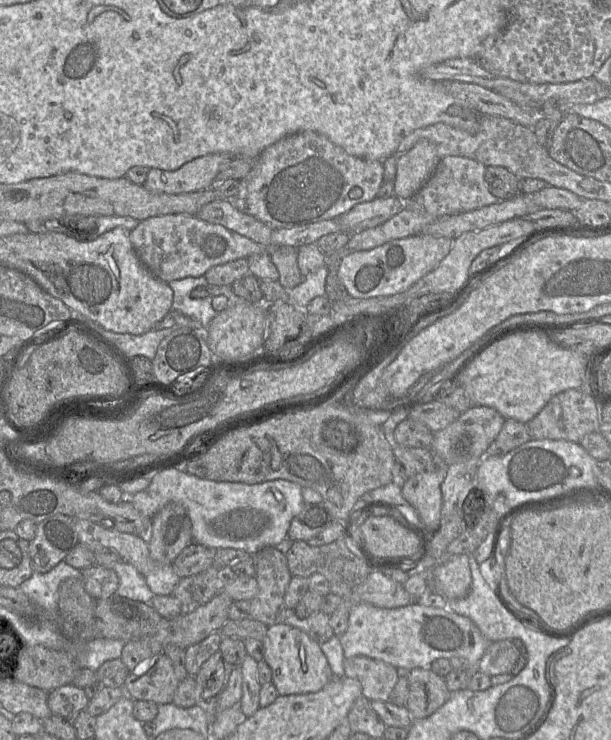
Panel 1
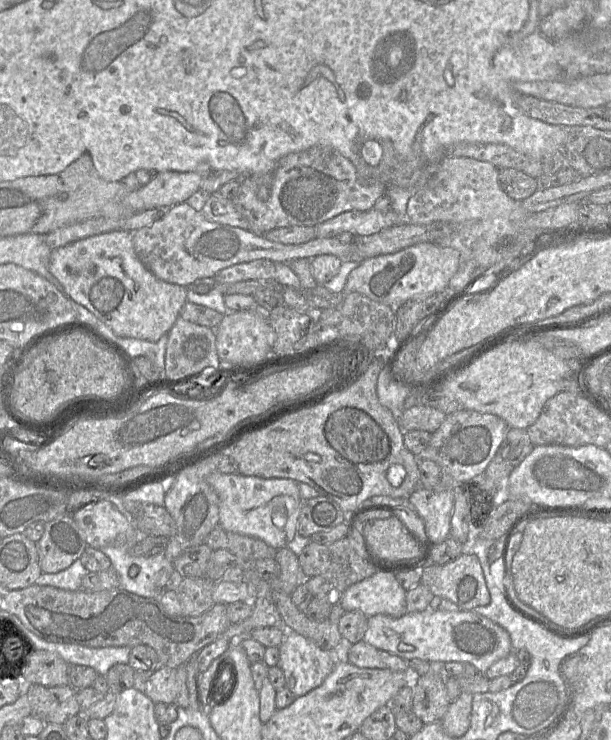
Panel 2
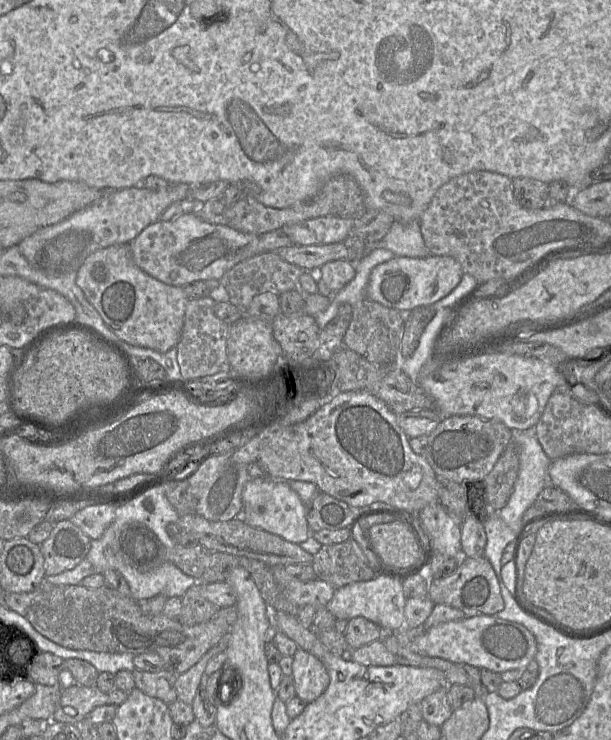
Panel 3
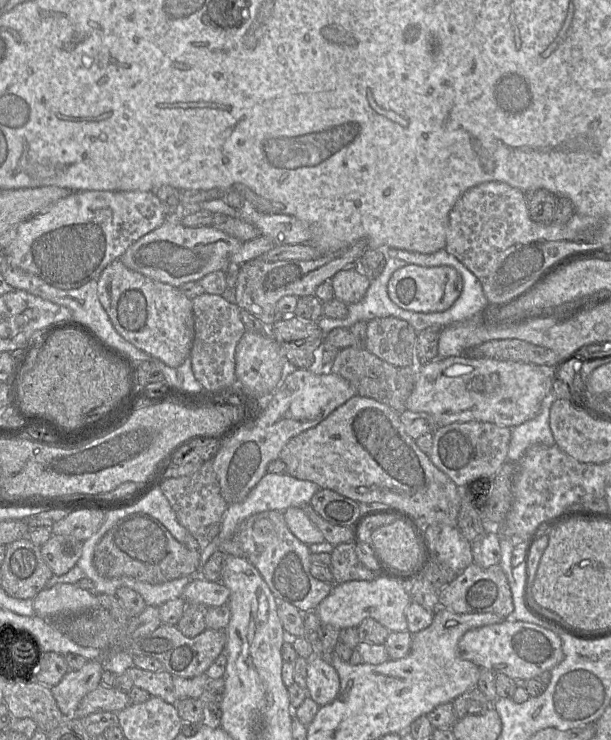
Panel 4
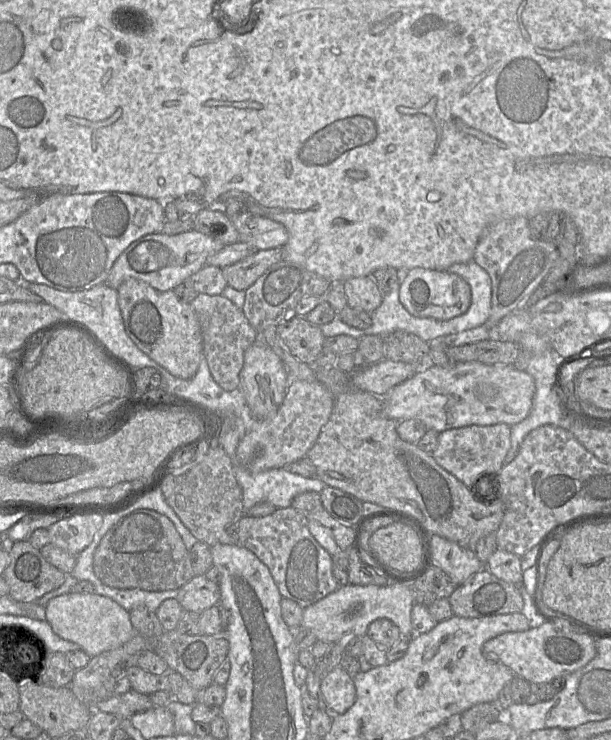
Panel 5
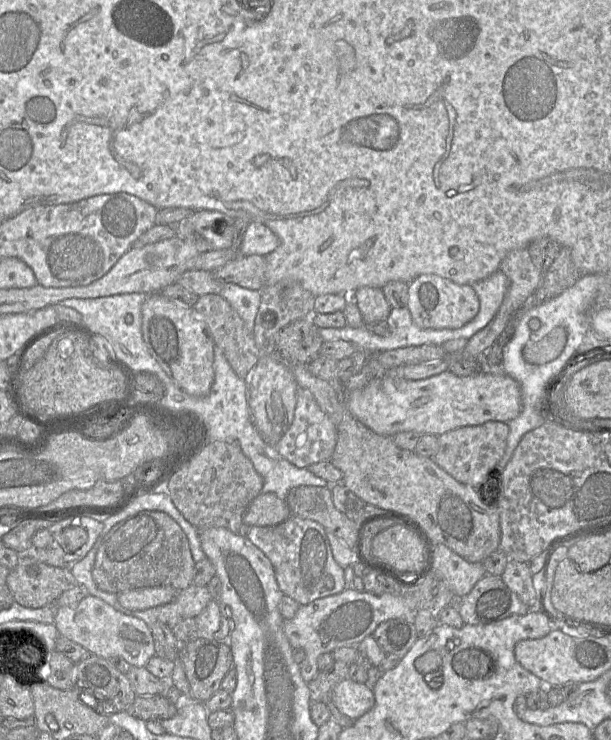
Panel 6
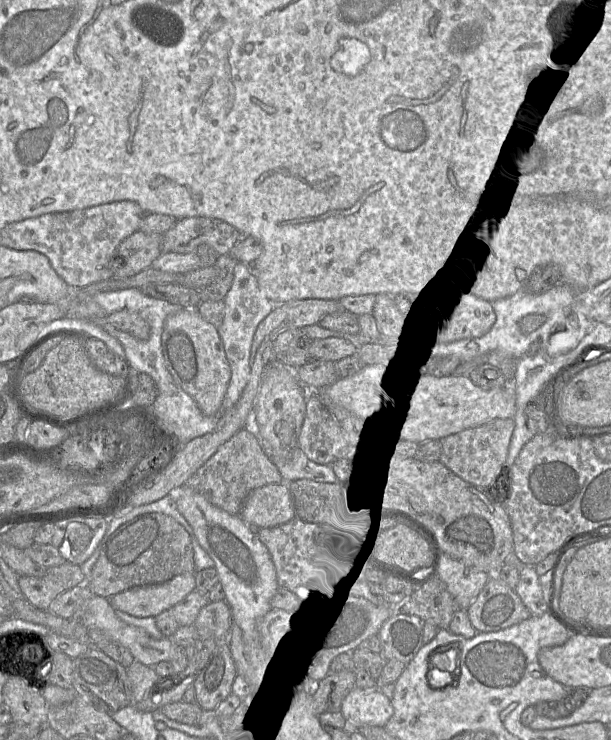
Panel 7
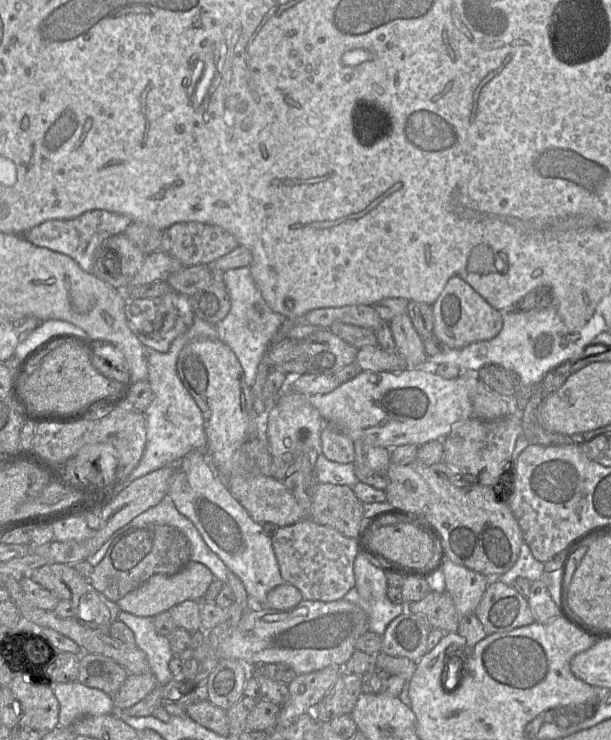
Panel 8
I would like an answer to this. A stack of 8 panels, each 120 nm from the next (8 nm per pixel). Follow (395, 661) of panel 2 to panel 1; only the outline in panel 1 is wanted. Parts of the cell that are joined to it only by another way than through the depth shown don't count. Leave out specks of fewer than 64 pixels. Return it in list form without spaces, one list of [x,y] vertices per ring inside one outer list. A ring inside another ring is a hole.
[[[354,656],[344,660],[344,676],[358,680],[362,685],[362,696],[370,701],[388,701],[397,683],[399,670],[384,661],[366,656]]]

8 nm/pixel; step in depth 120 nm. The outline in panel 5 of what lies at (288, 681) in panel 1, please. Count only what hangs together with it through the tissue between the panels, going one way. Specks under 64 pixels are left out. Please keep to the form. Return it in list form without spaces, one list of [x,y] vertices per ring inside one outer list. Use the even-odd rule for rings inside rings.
[[[341,667],[322,677],[320,688],[329,706],[339,714],[345,713],[356,700],[355,684]]]

